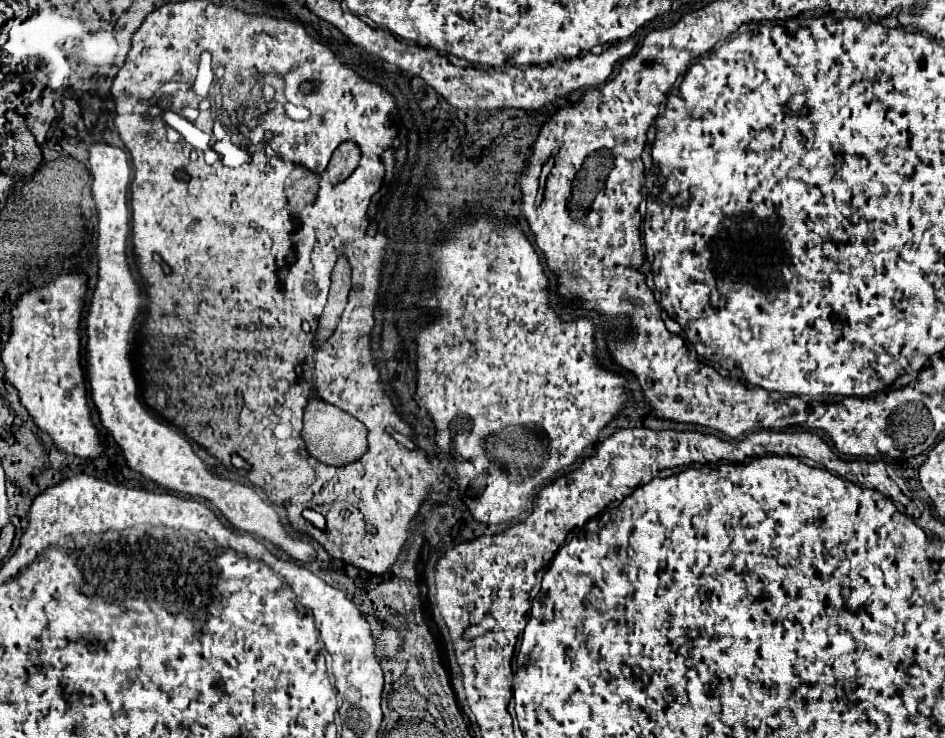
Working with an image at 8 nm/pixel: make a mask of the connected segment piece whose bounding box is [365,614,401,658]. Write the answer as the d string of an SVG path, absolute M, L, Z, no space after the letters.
M367 616L365 618L369 620L371 624L371 630L373 630L373 638L377 642L377 658L383 658L383 656L395 656L399 652L399 644L401 644L401 636L397 630L393 628L381 628L379 622L373 618L373 616Z

